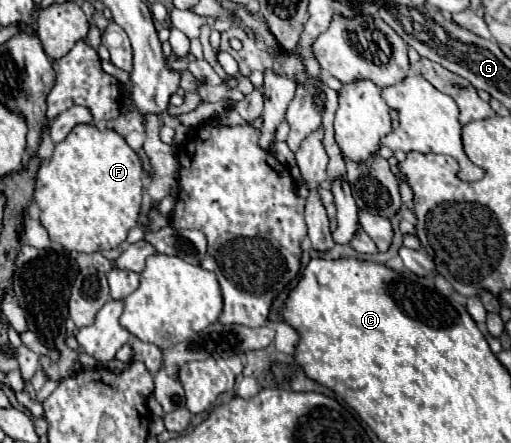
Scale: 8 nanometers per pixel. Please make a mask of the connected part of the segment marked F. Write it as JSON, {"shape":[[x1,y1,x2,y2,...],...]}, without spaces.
{"shape":[[77,125,65,141,55,145,55,151,49,159,43,159,37,171,35,181,35,201,41,207,41,225,47,229,49,239,63,245,67,251,95,253,99,249,115,249,125,239,129,229,137,225,141,211,141,161,137,153,125,143,125,139,111,131,99,131,95,125]]}

